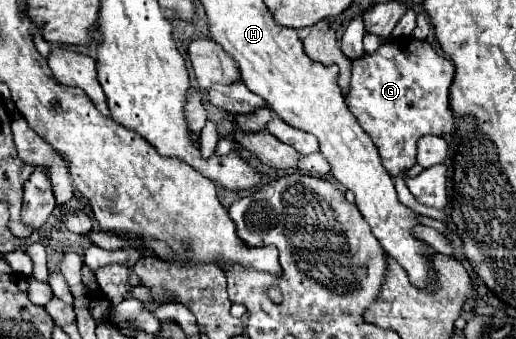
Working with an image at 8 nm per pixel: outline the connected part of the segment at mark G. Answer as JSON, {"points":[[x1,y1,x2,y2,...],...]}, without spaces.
{"points":[[392,38,384,42,376,52,362,54,360,58,354,58,350,62,352,62,352,76,346,94,346,104,350,112,356,116,358,124,374,140,376,148,380,150,382,164,392,176,398,176,416,164,418,138,426,134,454,136,456,114,450,108,450,84,454,80,454,64,448,58,440,56,428,40]]}

